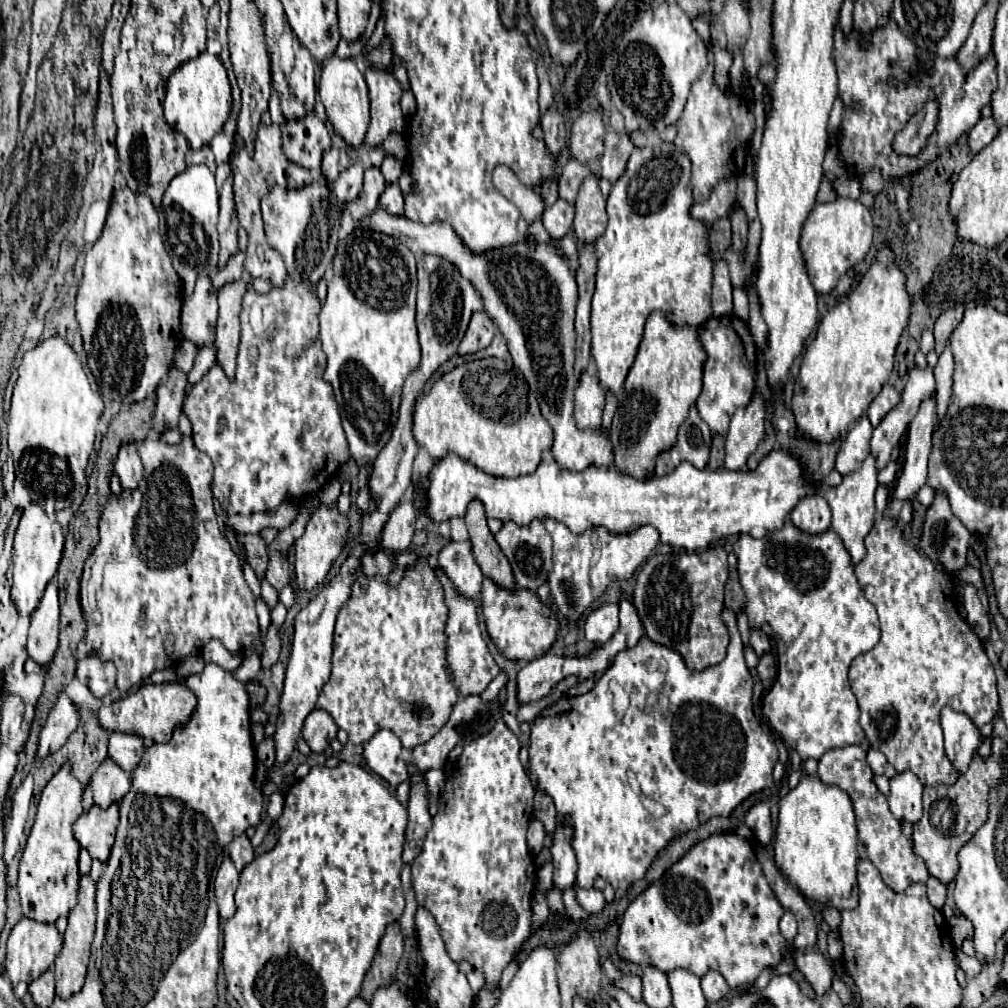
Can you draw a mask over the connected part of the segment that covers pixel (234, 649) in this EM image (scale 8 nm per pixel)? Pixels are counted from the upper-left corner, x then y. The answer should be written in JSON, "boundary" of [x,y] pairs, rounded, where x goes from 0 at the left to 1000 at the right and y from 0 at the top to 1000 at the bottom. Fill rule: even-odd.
{"boundary":[[[181,432],[177,441],[167,441],[157,436],[143,436],[137,441],[137,449],[143,459],[143,475],[139,477],[137,485],[129,489],[129,497],[107,497],[107,501],[103,503],[101,513],[99,513],[99,539],[95,541],[95,545],[91,547],[87,557],[83,559],[83,568],[81,568],[81,578],[79,578],[79,600],[83,604],[83,614],[87,620],[85,644],[95,646],[97,652],[107,654],[115,660],[115,664],[117,664],[115,682],[119,686],[129,686],[131,682],[139,680],[155,664],[159,666],[159,664],[167,664],[167,662],[177,662],[183,654],[196,650],[200,646],[200,642],[212,632],[218,634],[230,650],[236,650],[240,644],[244,644],[254,634],[254,630],[258,626],[254,604],[252,604],[252,590],[242,574],[240,559],[238,559],[236,551],[230,547],[230,541],[226,539],[226,535],[220,531],[216,511],[212,509],[212,497],[210,497],[210,487],[208,487],[212,463],[210,463],[208,453],[202,451],[200,447],[196,447],[194,441],[190,439],[190,434],[187,434],[187,432]]]}

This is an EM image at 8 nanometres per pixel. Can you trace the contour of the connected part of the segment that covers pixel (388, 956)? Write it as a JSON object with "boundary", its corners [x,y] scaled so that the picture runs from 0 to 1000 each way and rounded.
{"boundary":[[[387,916],[383,920],[381,930],[375,936],[375,943],[371,947],[369,959],[363,965],[363,971],[361,971],[361,977],[357,983],[359,991],[369,993],[375,979],[385,977],[393,971],[393,959],[399,949],[399,938],[401,938],[401,930],[397,926],[397,918]]]}

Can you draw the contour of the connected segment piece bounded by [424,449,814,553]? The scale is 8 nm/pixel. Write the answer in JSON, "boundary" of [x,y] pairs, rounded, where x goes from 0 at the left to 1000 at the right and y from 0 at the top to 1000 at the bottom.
{"boundary":[[[772,445],[762,449],[758,457],[748,467],[704,467],[696,465],[692,467],[685,459],[675,459],[667,469],[657,473],[643,473],[639,477],[629,475],[621,469],[609,467],[605,463],[583,463],[579,467],[563,467],[556,465],[550,457],[550,453],[544,449],[540,451],[540,457],[528,471],[516,471],[516,473],[490,473],[474,463],[470,463],[464,457],[458,457],[452,451],[444,451],[440,455],[431,457],[429,465],[423,471],[423,511],[431,519],[438,519],[450,513],[460,513],[464,499],[468,495],[476,495],[482,513],[490,513],[496,517],[508,517],[512,521],[526,521],[528,515],[552,515],[560,519],[567,529],[579,529],[585,523],[601,523],[605,529],[623,531],[639,521],[647,521],[655,529],[657,541],[677,543],[683,549],[698,547],[704,539],[710,539],[716,533],[722,531],[734,531],[742,529],[746,533],[758,533],[762,527],[774,525],[782,507],[792,499],[794,493],[806,489],[796,477],[796,465],[792,457],[788,457],[780,447]]]}

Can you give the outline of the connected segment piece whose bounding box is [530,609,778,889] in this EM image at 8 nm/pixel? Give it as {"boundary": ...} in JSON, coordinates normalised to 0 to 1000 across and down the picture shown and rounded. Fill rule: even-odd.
{"boundary":[[[718,604],[716,608],[716,614],[718,618],[722,620],[722,626],[724,626],[724,640],[722,640],[722,646],[720,646],[720,654],[716,658],[712,658],[710,662],[702,662],[698,666],[685,666],[681,660],[679,660],[679,654],[663,644],[663,642],[657,642],[657,640],[651,640],[647,638],[645,634],[637,632],[633,636],[631,642],[627,644],[621,644],[617,648],[613,648],[605,660],[605,664],[593,674],[591,682],[577,689],[577,691],[558,691],[556,695],[552,695],[548,701],[540,703],[536,707],[536,711],[532,711],[528,715],[528,727],[526,727],[526,769],[534,773],[534,783],[542,785],[548,793],[550,793],[550,799],[552,799],[552,805],[554,809],[565,809],[567,814],[569,814],[569,834],[567,834],[567,840],[569,840],[569,846],[571,846],[571,852],[573,852],[573,866],[571,866],[571,878],[577,880],[577,882],[587,882],[587,876],[591,870],[597,870],[601,872],[609,882],[623,882],[629,874],[637,872],[645,860],[645,856],[651,852],[651,848],[655,844],[661,842],[661,838],[673,830],[673,828],[679,828],[683,826],[685,822],[690,822],[692,818],[700,816],[702,813],[706,811],[724,811],[726,805],[746,787],[750,785],[756,785],[760,781],[766,781],[768,773],[766,773],[766,763],[768,763],[768,757],[772,753],[772,743],[768,739],[768,735],[764,733],[762,727],[756,725],[756,721],[752,719],[748,707],[746,707],[746,672],[744,672],[744,666],[738,658],[738,640],[736,640],[736,634],[734,634],[734,626],[732,626],[732,620],[730,620],[730,608],[726,608],[724,604]],[[605,676],[613,676],[617,680],[617,684],[625,689],[625,699],[623,703],[619,705],[617,713],[613,713],[613,707],[609,703],[609,691],[607,691],[607,686],[605,686]],[[621,763],[627,763],[631,767],[631,773],[635,777],[635,789],[625,783],[625,777],[623,777],[623,771],[621,771]]]}

